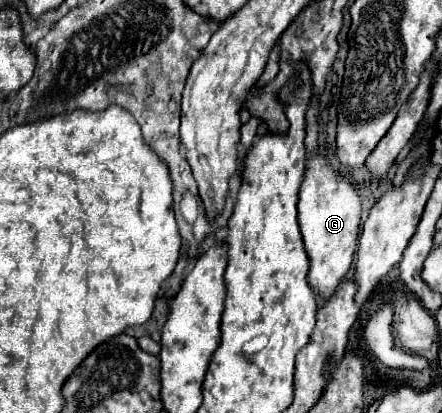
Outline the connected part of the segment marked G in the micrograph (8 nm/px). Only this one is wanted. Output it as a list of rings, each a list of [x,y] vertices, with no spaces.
[[[317,152],[313,158],[307,160],[305,180],[299,192],[299,206],[303,206],[299,212],[299,226],[311,260],[309,286],[321,300],[327,300],[351,268],[359,236],[361,198],[355,184],[341,172],[333,170],[327,164],[325,156]]]

